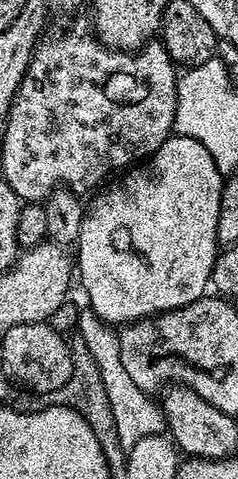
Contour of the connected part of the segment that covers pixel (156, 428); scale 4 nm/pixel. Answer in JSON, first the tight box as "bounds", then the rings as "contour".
{"bounds":[77,307,167,451],"contour":[[[83,307],[79,310],[77,333],[85,339],[85,344],[98,369],[109,399],[115,425],[117,425],[120,443],[125,450],[128,451],[143,437],[162,434],[167,425],[164,412],[158,402],[148,395],[148,392],[139,389],[139,385],[136,385],[128,375],[127,369],[124,368],[123,359],[120,356],[118,330],[112,324],[103,322],[93,308]]]}

